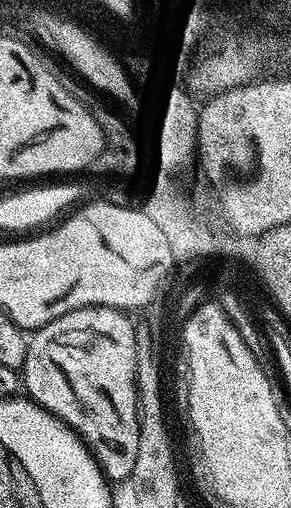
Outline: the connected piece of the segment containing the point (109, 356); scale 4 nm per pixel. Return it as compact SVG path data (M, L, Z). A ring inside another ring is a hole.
M80 308L63 314L28 337L25 364L19 369L24 395L72 428L89 447L102 472L113 482L129 477L139 449L139 351L135 324L125 316L128 315L120 308Z

